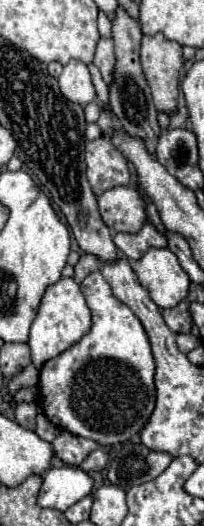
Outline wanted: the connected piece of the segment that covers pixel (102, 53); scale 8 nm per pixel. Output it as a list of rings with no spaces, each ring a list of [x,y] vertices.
[[[100,38],[98,48],[96,48],[94,64],[100,68],[100,74],[102,74],[104,82],[110,86],[114,82],[114,64],[116,64],[116,54],[114,54],[112,40]]]

